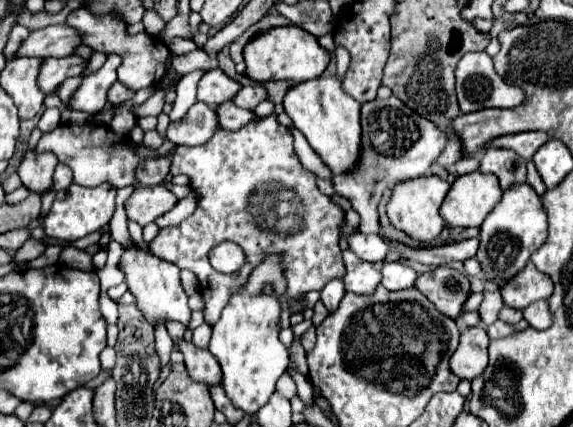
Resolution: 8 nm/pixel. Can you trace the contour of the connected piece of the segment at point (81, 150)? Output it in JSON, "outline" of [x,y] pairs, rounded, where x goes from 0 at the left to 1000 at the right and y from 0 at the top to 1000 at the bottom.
{"outline":[[[103,293],[99,302],[79,311],[61,344],[61,358],[82,358],[82,354],[96,358],[106,382],[120,386],[131,429],[145,438],[176,433],[183,424],[194,429],[197,438],[236,433],[236,391],[250,382],[229,354],[222,326],[194,311],[180,293],[162,293],[162,302],[152,302],[152,293]]]}

